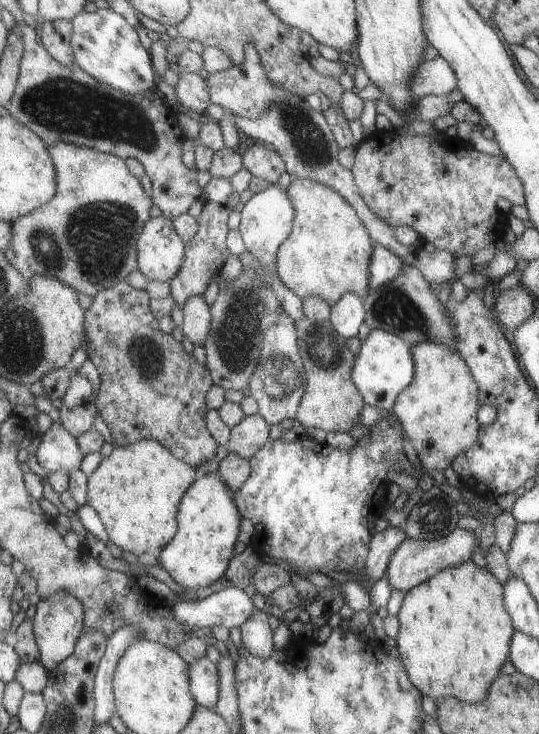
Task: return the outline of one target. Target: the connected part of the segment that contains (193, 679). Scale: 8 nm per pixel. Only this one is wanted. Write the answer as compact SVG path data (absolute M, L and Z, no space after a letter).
M207 657L189 664L190 690L197 704L214 709L219 700L218 667Z

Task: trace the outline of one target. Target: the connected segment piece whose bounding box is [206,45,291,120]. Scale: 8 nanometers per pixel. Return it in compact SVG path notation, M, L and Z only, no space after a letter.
M252 45L248 46L245 61L240 66L232 65L230 68L224 68L224 70L210 75L206 84L212 104L218 104L225 110L229 110L237 116L242 116L242 118L248 118L248 120L262 116L274 102L278 102L278 100L282 100L282 98L291 94L290 91L284 90L280 86L270 84L266 72L264 72L261 58Z

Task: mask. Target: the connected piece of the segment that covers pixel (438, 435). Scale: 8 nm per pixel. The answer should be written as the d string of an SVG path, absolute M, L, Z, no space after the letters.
M420 342L413 348L416 377L397 397L393 412L401 420L405 434L426 471L445 470L458 454L473 448L481 424L476 413L480 406L478 384L469 364L459 354L440 342Z

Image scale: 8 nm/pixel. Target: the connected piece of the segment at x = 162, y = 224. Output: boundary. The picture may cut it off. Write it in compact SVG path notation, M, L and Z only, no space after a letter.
M164 215L150 218L137 241L140 272L148 282L170 281L184 265L185 248L173 221Z

